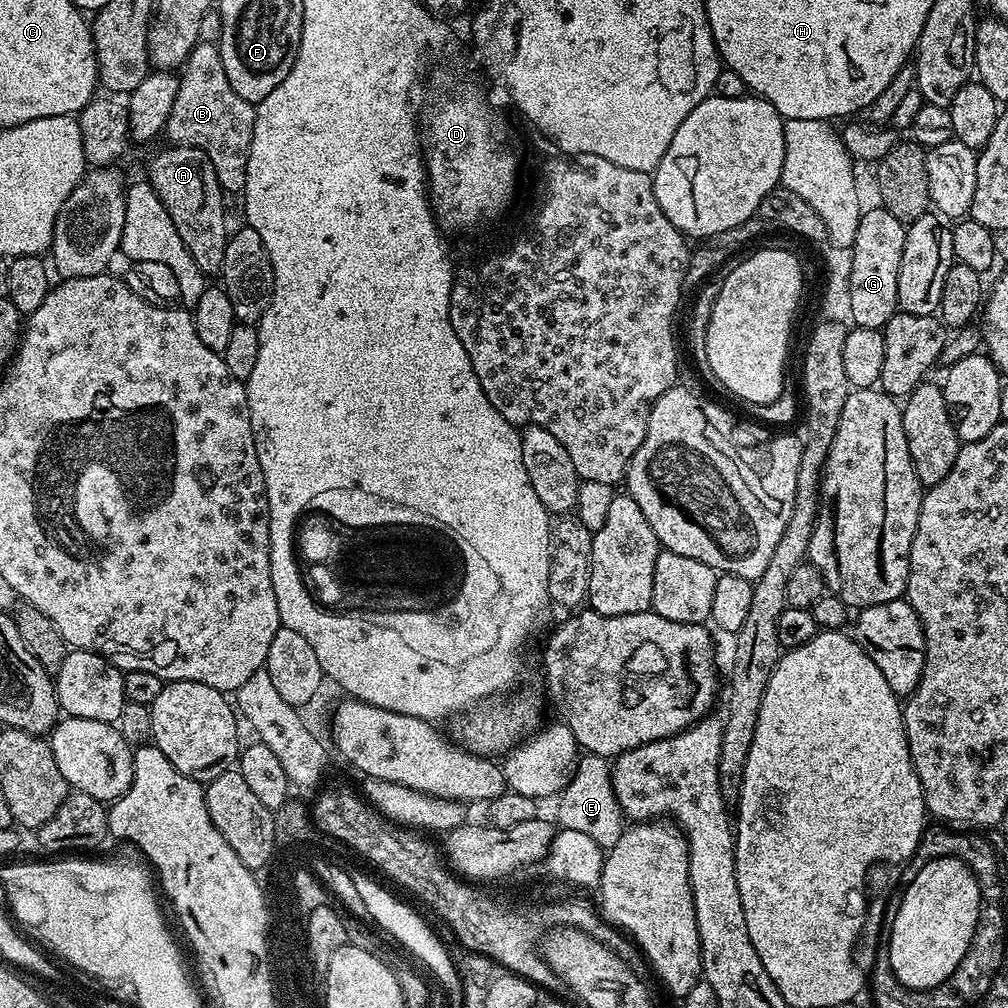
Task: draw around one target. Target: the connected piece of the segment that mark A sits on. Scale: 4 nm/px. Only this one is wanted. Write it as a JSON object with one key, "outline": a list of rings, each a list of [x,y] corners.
{"outline":[[[167,147],[149,162],[147,183],[158,194],[162,206],[166,206],[174,230],[178,230],[178,238],[182,238],[182,246],[190,250],[190,258],[194,258],[205,277],[215,277],[224,265],[224,247],[230,235],[230,227],[224,221],[226,193],[220,187],[210,158],[202,150]]]}

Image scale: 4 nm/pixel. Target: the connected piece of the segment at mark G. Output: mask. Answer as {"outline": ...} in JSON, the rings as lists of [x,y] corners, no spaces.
{"outline":[[[875,206],[869,210],[861,211],[858,222],[858,232],[854,237],[851,248],[853,265],[850,266],[849,292],[851,323],[857,328],[883,329],[886,322],[896,315],[898,311],[898,265],[902,262],[902,246],[906,226],[894,214],[890,214],[882,206]]]}

